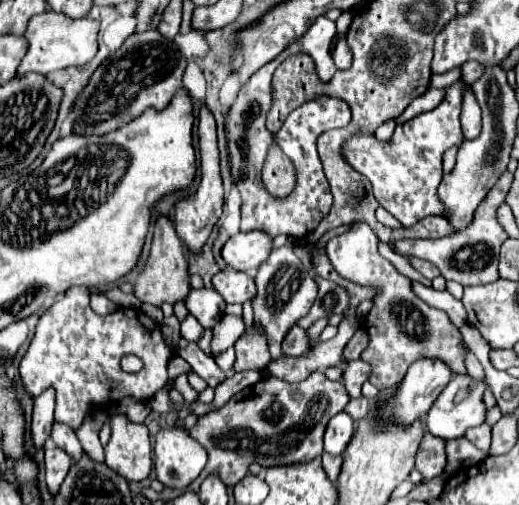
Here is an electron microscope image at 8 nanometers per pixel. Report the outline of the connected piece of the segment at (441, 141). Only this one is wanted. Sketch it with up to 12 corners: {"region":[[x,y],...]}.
{"region":[[463,86],[395,128],[356,134],[349,162],[401,226],[445,216],[441,156],[461,138]]}

